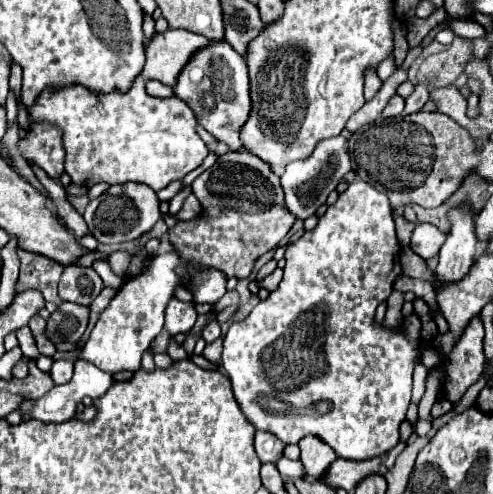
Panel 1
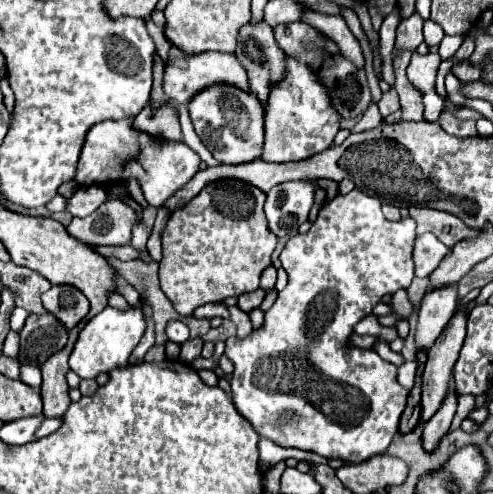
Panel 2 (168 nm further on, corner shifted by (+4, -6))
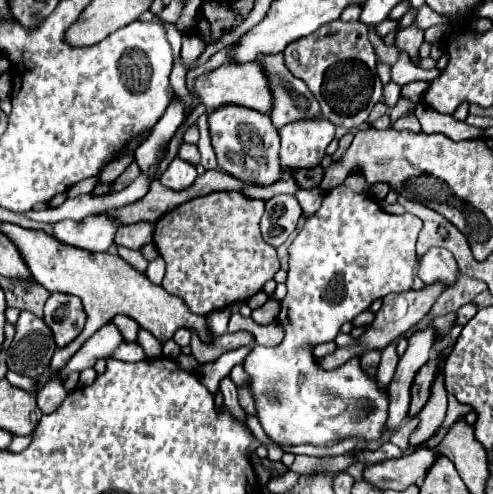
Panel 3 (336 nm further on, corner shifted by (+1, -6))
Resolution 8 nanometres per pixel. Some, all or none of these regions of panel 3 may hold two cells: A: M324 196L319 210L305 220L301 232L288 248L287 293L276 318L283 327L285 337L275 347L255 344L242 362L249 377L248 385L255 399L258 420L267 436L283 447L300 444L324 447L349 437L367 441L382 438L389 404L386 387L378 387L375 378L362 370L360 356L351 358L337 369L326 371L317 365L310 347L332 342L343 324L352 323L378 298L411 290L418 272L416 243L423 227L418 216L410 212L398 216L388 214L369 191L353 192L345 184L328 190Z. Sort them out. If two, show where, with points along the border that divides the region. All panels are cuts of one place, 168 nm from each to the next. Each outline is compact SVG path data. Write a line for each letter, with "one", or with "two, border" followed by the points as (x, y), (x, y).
A: one

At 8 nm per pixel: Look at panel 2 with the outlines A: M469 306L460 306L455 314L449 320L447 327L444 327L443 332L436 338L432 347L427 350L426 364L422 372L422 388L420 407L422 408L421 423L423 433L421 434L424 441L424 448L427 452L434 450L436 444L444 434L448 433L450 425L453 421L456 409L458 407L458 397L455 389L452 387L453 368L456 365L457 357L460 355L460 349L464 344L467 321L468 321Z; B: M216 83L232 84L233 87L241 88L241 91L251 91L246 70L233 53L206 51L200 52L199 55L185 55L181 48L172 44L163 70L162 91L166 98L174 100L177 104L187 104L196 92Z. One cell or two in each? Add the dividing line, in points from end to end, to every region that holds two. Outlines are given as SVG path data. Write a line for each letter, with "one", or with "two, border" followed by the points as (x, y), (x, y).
A: two, border (451, 385), (437, 410), (422, 424)
B: one

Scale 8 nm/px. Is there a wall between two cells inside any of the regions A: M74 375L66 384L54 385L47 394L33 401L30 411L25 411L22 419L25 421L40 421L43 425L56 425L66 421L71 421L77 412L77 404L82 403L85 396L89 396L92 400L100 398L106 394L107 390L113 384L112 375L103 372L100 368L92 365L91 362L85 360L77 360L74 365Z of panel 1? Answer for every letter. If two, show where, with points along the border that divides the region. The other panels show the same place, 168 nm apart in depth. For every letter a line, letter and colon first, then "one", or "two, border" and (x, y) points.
A: one

